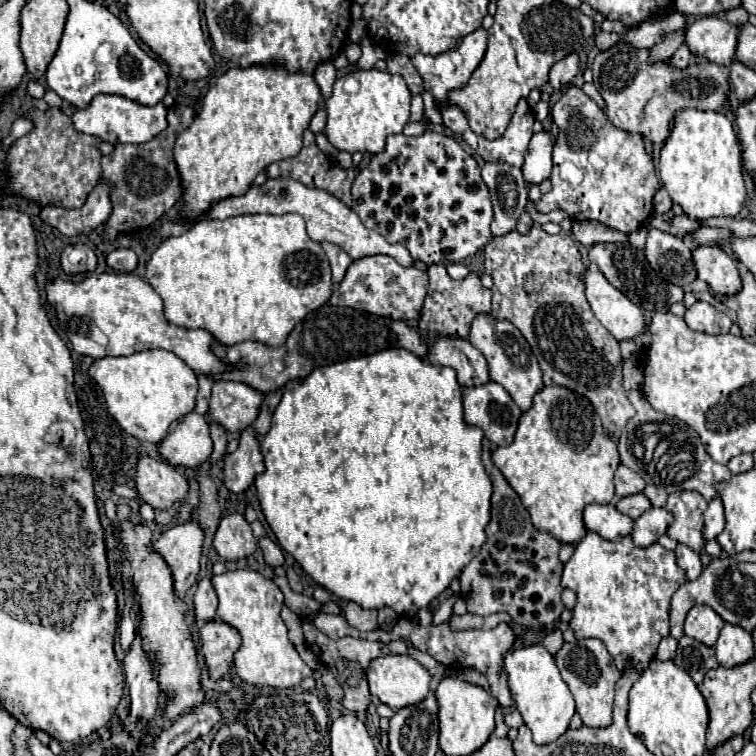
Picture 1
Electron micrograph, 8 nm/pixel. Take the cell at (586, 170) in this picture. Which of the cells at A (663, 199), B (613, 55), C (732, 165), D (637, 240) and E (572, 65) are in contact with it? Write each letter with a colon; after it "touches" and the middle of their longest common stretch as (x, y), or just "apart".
A: touches (653, 197)
B: touches (619, 127)
C: touches (657, 172)
D: touches (636, 229)
E: touches (566, 86)

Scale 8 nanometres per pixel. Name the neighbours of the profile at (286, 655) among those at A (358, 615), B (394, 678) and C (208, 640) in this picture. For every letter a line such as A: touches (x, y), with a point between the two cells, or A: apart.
A: apart
B: apart
C: touches (238, 633)

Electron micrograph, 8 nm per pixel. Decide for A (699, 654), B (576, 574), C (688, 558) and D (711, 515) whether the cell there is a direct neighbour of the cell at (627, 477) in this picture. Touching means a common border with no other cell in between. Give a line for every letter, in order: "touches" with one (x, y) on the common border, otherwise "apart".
A: apart
B: apart
C: apart
D: apart

